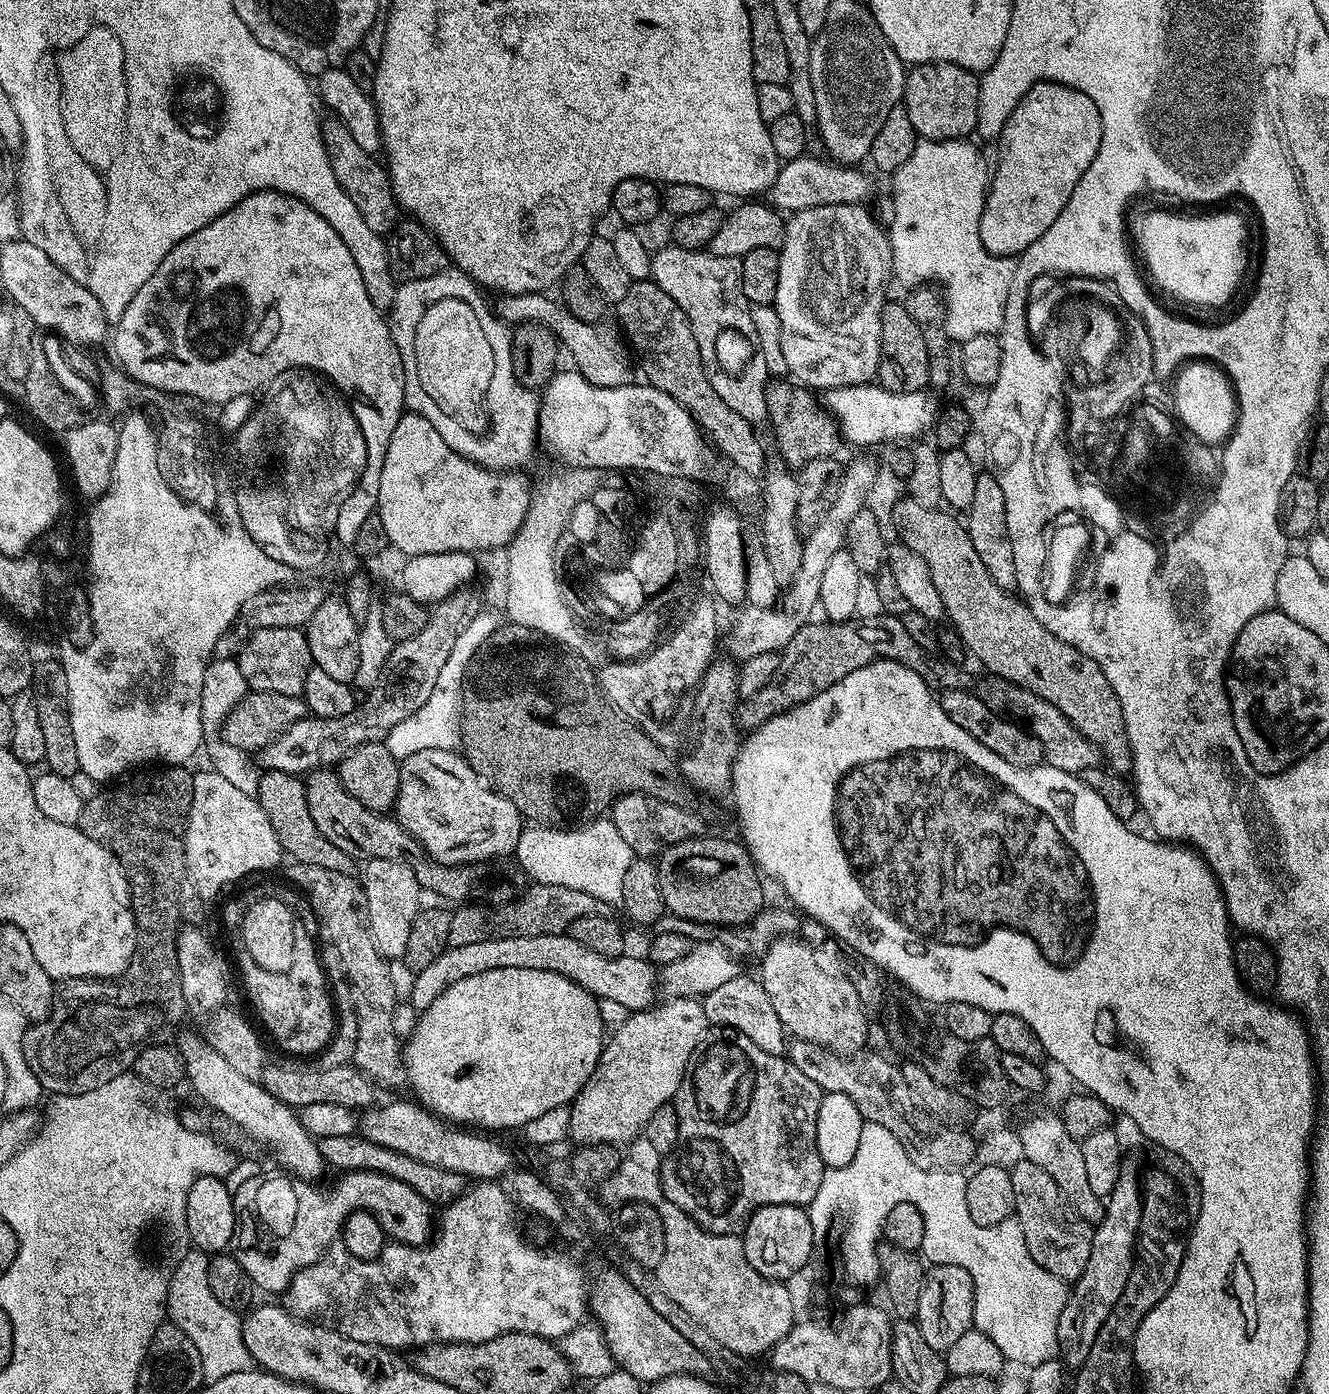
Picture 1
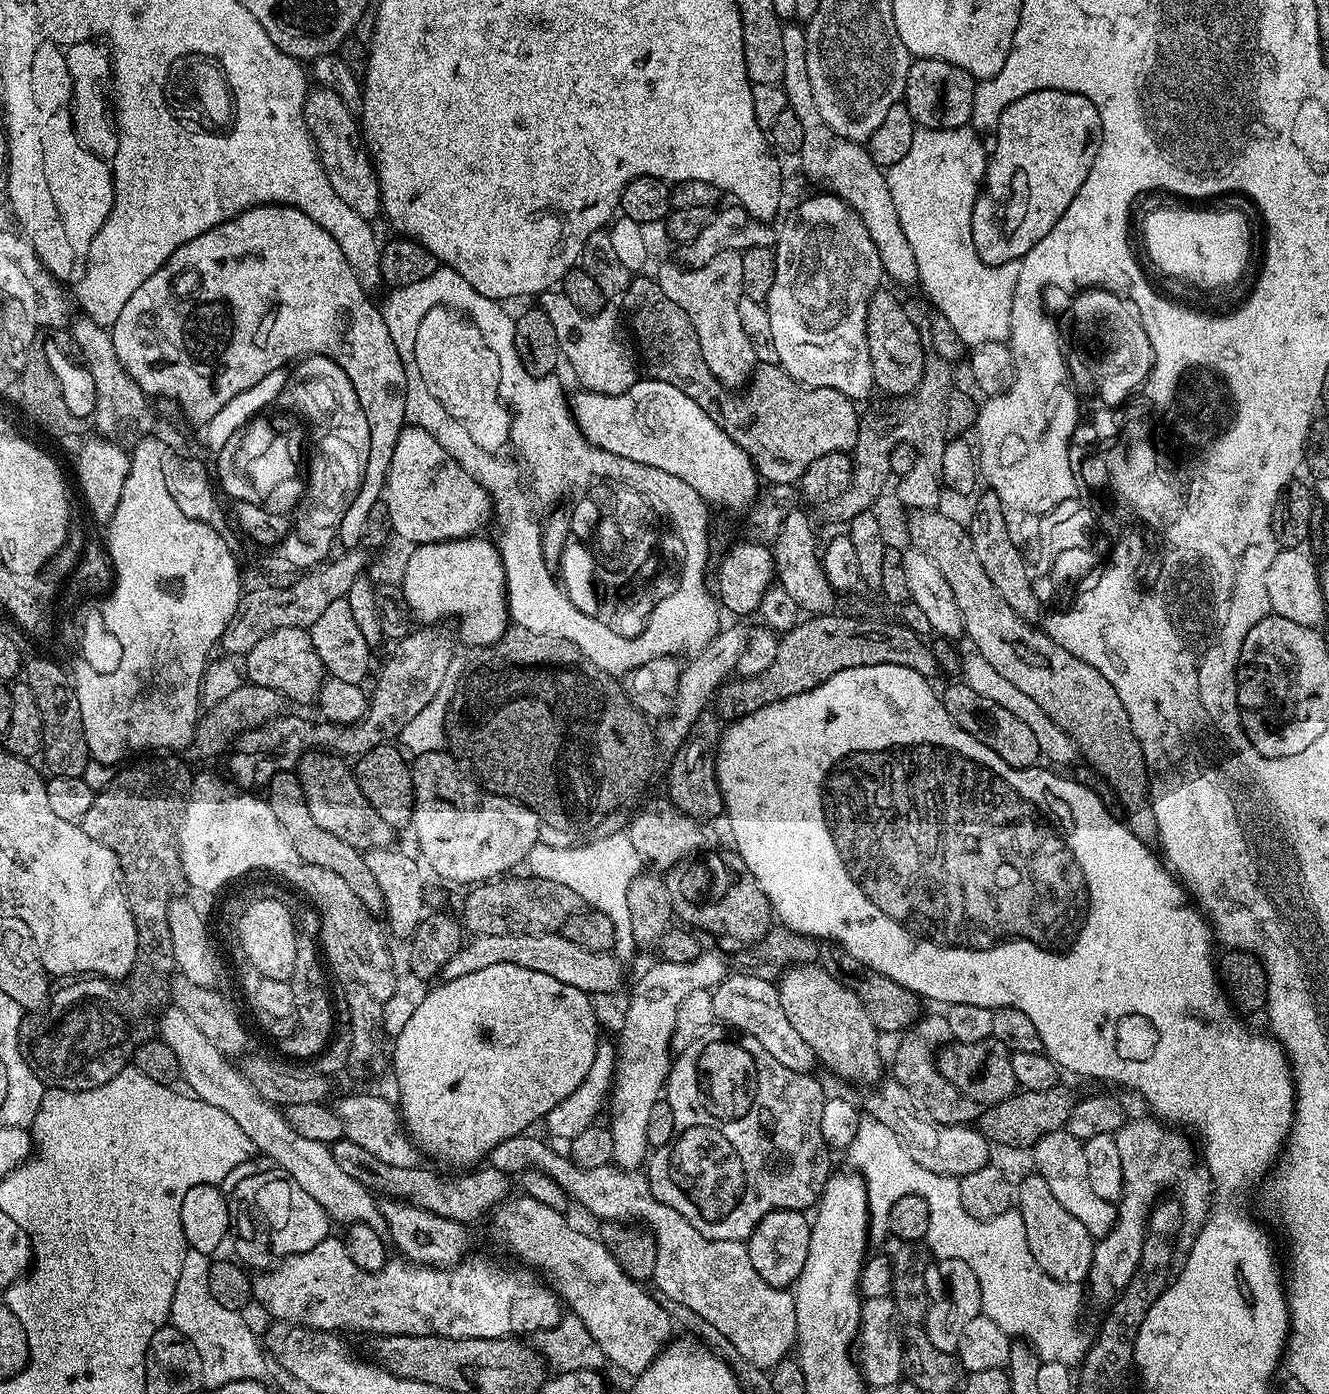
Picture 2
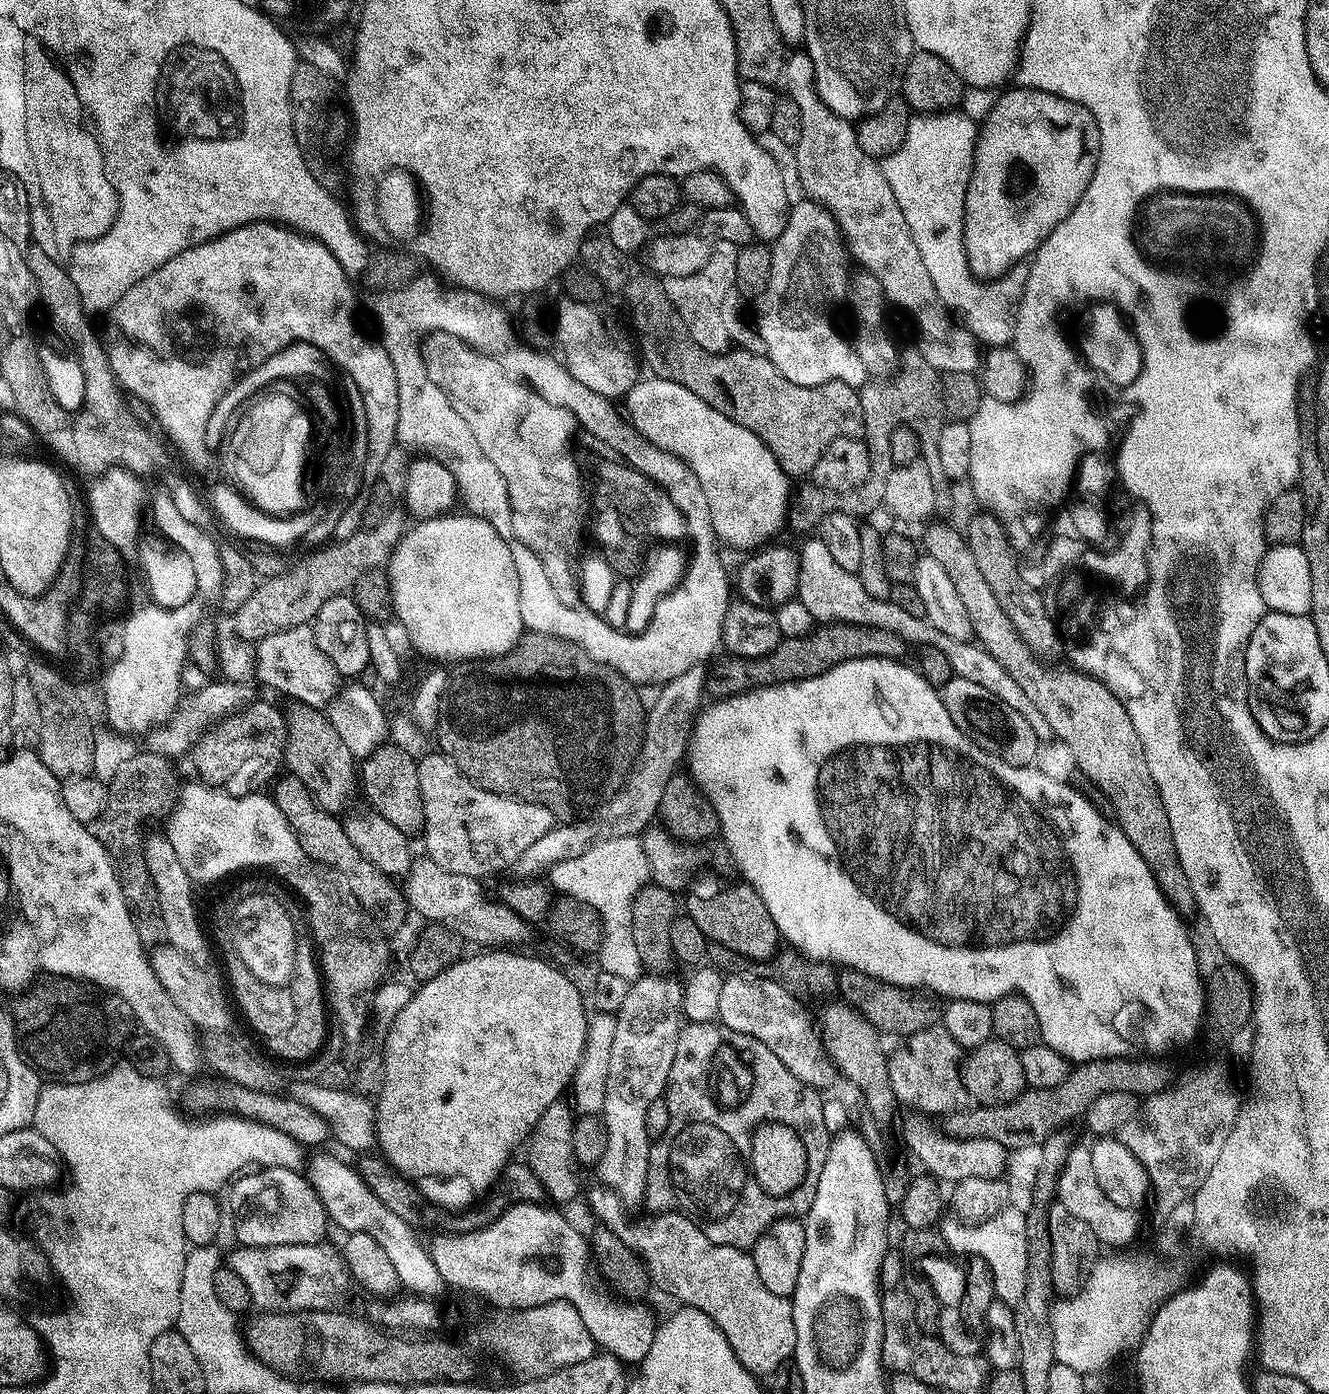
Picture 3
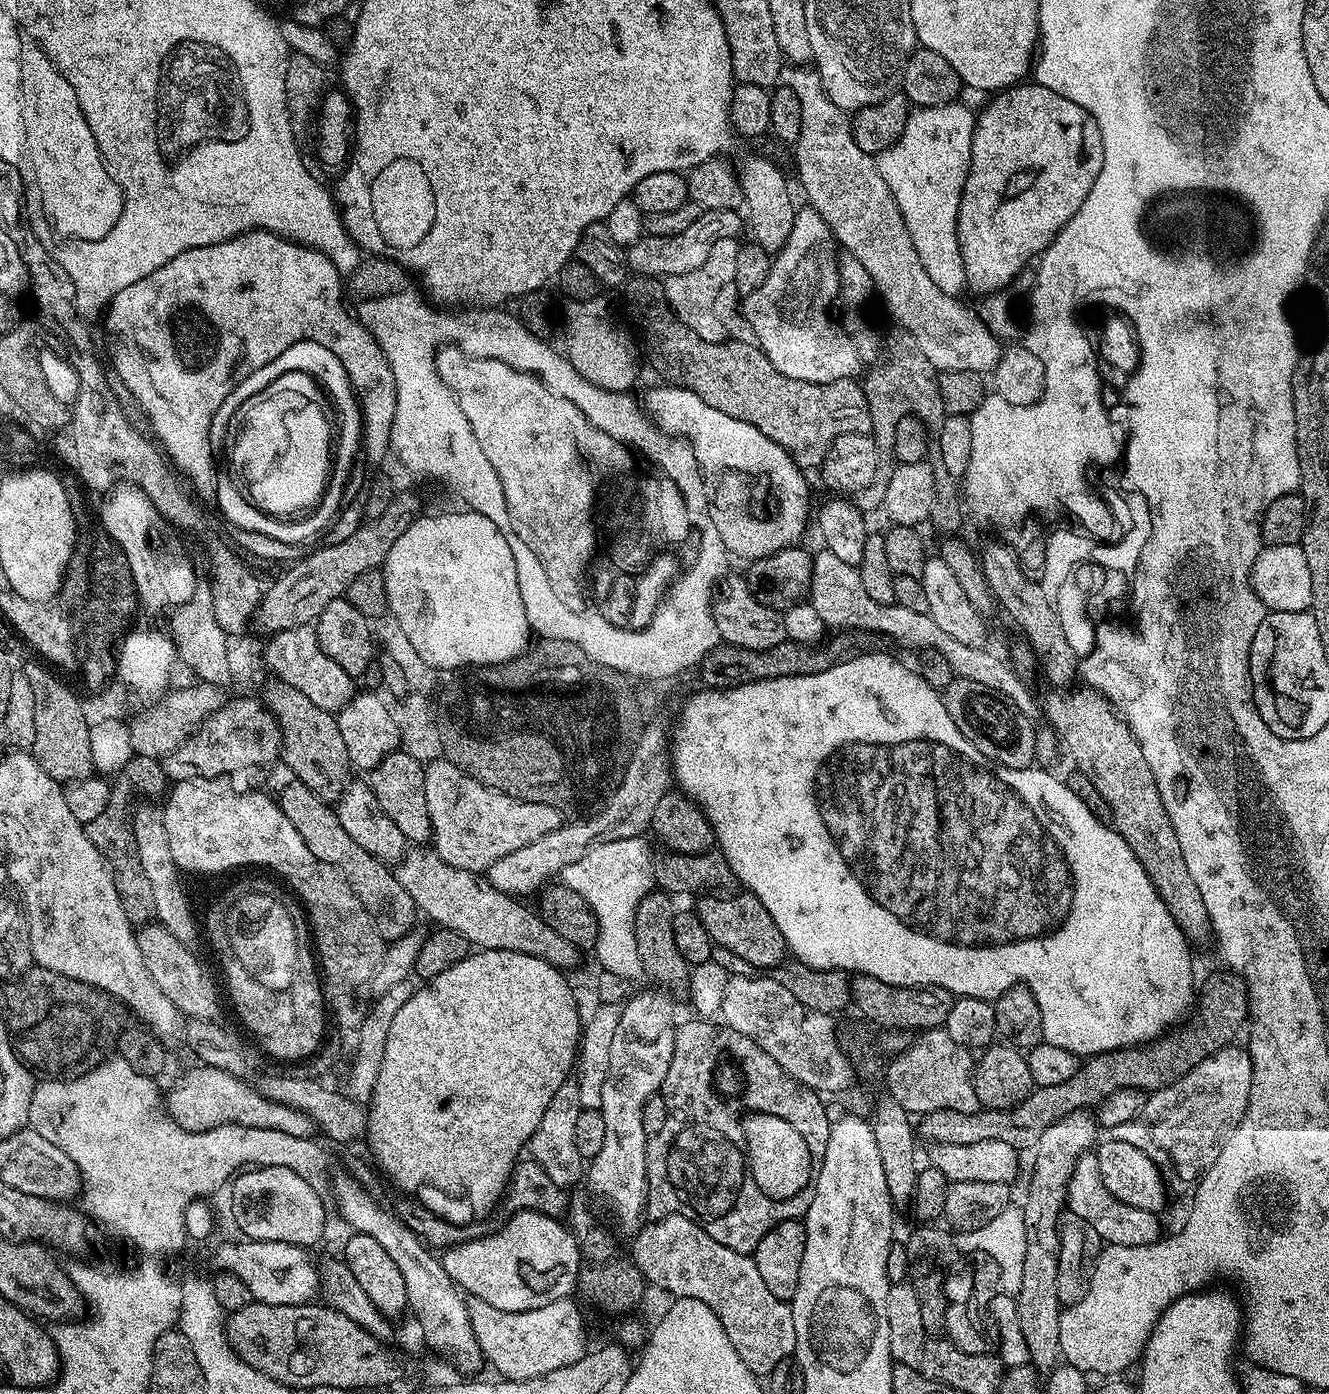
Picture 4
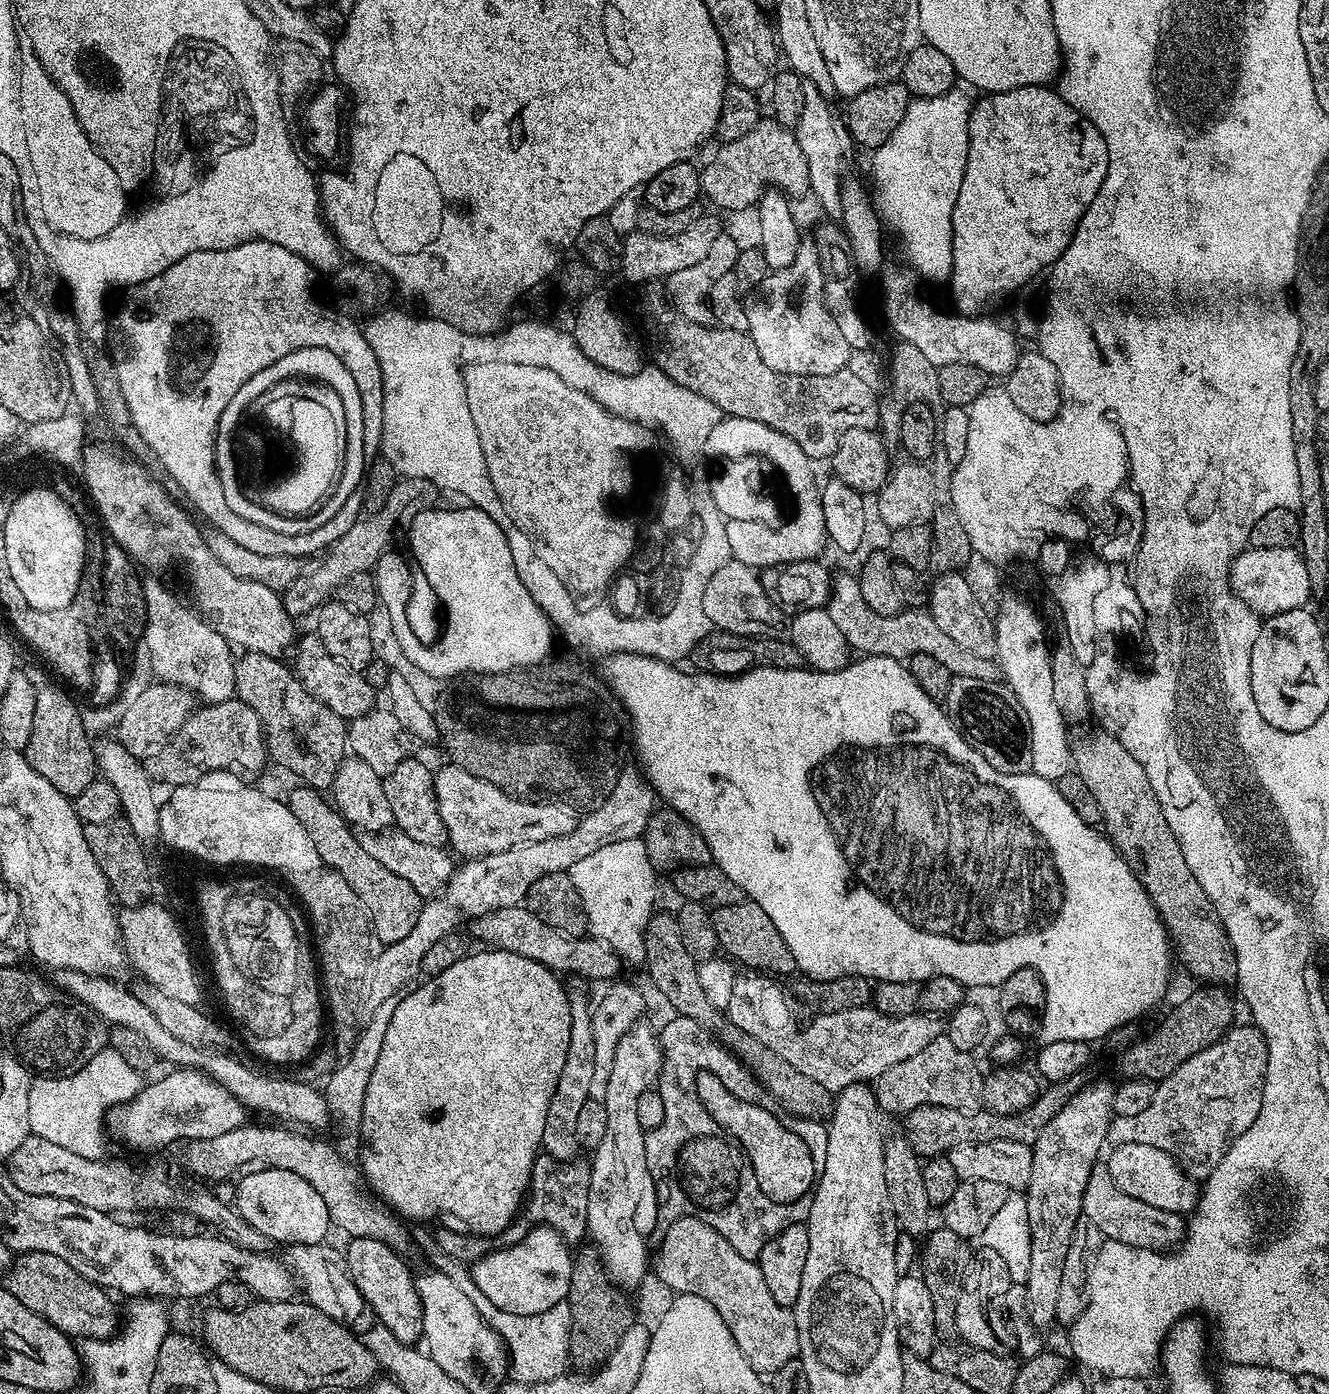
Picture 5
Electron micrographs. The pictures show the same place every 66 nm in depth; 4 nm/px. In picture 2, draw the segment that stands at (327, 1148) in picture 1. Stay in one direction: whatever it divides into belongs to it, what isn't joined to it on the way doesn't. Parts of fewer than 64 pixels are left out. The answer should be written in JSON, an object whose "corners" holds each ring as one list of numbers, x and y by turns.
{"corners":[[342,1139,334,1142,330,1147,334,1154,334,1162,338,1162,338,1167,345,1174,350,1174,354,1182,358,1182,369,1192,379,1194,384,1198,405,1200,422,1210,430,1210,430,1214,438,1214,442,1218,456,1220,465,1226,471,1225,471,1220,478,1219,483,1212,491,1213,494,1205,505,1199,504,1191,507,1190,508,1180,510,1180,509,1173,500,1172,491,1166,480,1166,475,1170,465,1171,468,1172,465,1176,456,1176,453,1180,447,1180,446,1177,424,1168,425,1166,414,1168,390,1166,389,1163,374,1158,374,1154,362,1150,358,1142]]}

